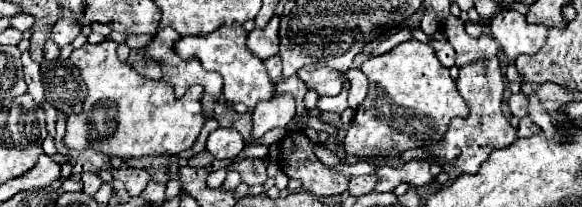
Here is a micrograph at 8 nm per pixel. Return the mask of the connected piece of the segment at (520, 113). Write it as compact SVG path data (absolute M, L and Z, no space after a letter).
M516 93L516 95L510 95L508 99L508 107L510 107L510 113L518 119L526 117L528 115L528 97L524 93Z

